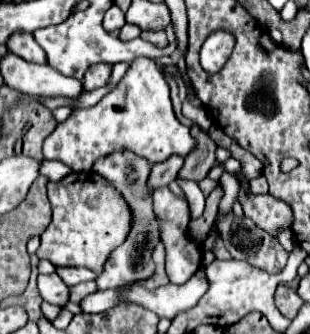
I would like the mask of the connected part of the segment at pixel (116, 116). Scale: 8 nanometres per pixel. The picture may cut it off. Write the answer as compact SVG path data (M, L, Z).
M140 57L130 63L130 69L112 93L100 99L94 107L74 109L70 117L56 125L56 131L44 141L44 159L56 159L72 171L90 171L98 157L108 157L116 151L132 151L148 163L156 165L170 155L188 157L196 147L190 129L182 125L170 103L170 89L152 59Z

